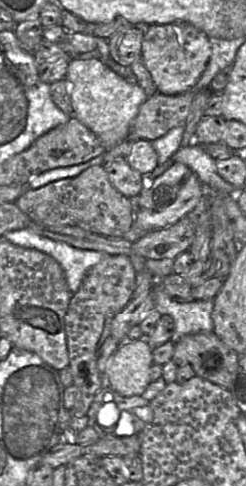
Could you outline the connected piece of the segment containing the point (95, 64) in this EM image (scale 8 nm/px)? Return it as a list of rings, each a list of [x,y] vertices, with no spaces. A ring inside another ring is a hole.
[[[100,57],[71,59],[65,79],[70,88],[73,117],[97,135],[107,150],[126,140],[140,106],[148,98],[142,87],[122,78]]]

